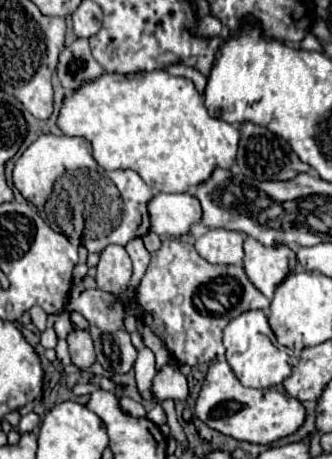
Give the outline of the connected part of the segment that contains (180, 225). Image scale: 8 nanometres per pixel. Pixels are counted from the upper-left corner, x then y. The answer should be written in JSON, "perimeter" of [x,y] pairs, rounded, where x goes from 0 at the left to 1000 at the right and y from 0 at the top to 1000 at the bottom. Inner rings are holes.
{"perimeter":[[[473,420],[449,442],[449,468],[455,503],[479,516],[545,516],[605,481],[611,455],[575,420]]]}

